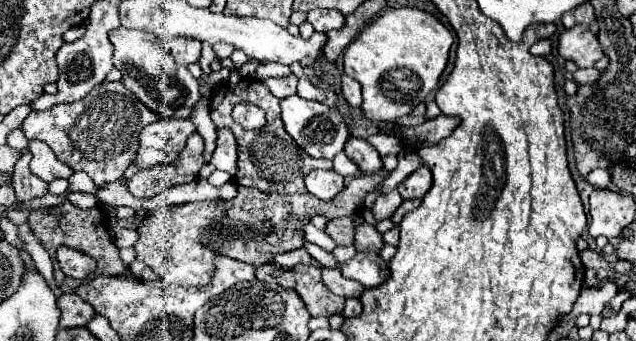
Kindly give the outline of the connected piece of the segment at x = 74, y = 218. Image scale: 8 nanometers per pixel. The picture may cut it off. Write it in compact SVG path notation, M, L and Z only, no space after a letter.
M68 199L62 203L62 205L54 205L50 209L40 209L40 211L32 211L30 217L28 217L28 225L32 229L32 233L38 237L38 241L42 243L42 247L50 253L52 257L52 263L54 263L54 279L56 279L56 285L60 287L62 293L72 293L76 287L78 287L78 281L76 279L70 279L66 277L62 271L60 271L60 265L54 257L56 249L60 245L66 245L66 247L72 247L72 249L78 249L90 257L94 257L97 263L96 275L122 275L126 271L126 265L122 263L120 255L118 255L118 249L116 245L112 243L112 237L108 233L108 223L106 223L106 213L102 207L90 207L90 209L80 209L76 207L74 203L70 203Z

